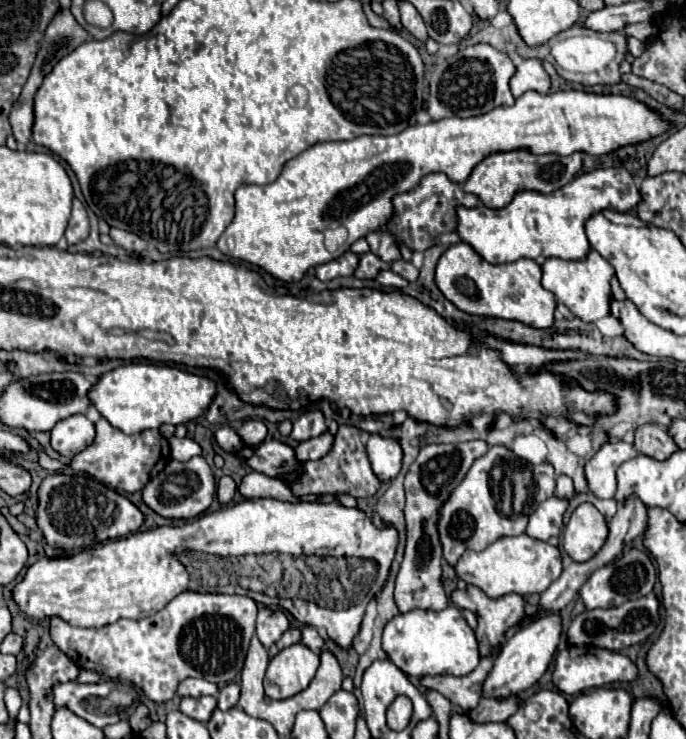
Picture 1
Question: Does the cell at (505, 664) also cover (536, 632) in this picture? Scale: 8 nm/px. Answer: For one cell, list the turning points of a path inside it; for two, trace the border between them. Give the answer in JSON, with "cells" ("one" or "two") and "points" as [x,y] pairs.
{"cells":"one","points":[[505,657]]}

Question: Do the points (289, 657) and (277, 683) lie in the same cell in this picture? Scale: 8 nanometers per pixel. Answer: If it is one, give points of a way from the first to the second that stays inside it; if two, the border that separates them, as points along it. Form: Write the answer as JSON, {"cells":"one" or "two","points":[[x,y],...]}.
{"cells":"one","points":[[287,671]]}

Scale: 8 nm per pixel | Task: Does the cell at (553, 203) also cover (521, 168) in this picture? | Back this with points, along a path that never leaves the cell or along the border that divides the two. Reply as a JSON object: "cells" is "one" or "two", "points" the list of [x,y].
{"cells":"two","points":[[480,202],[492,210],[499,210],[510,204],[518,192],[533,190],[534,192],[548,195],[563,188],[566,184],[570,184],[577,177]]}

